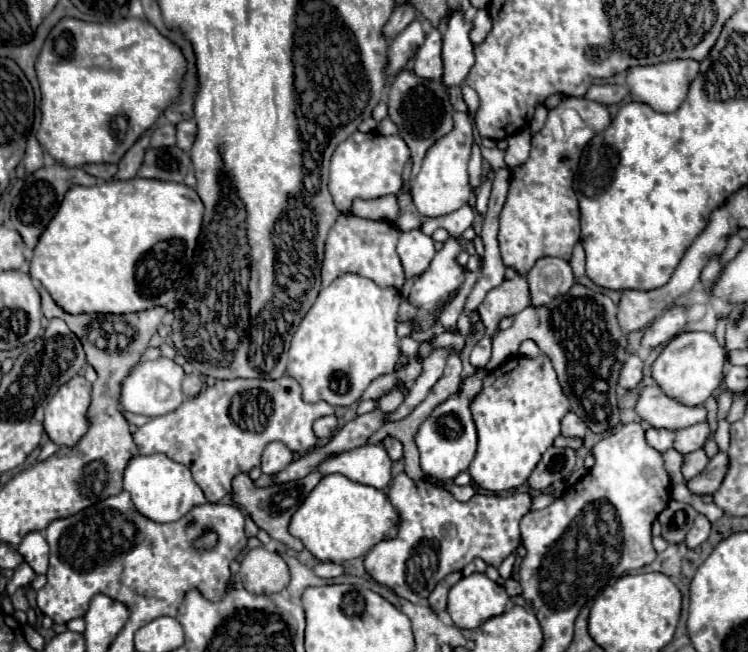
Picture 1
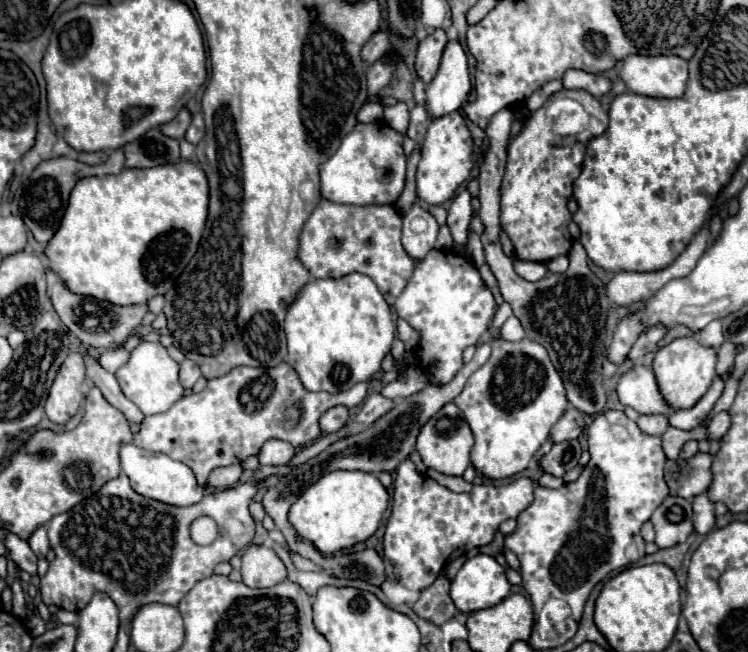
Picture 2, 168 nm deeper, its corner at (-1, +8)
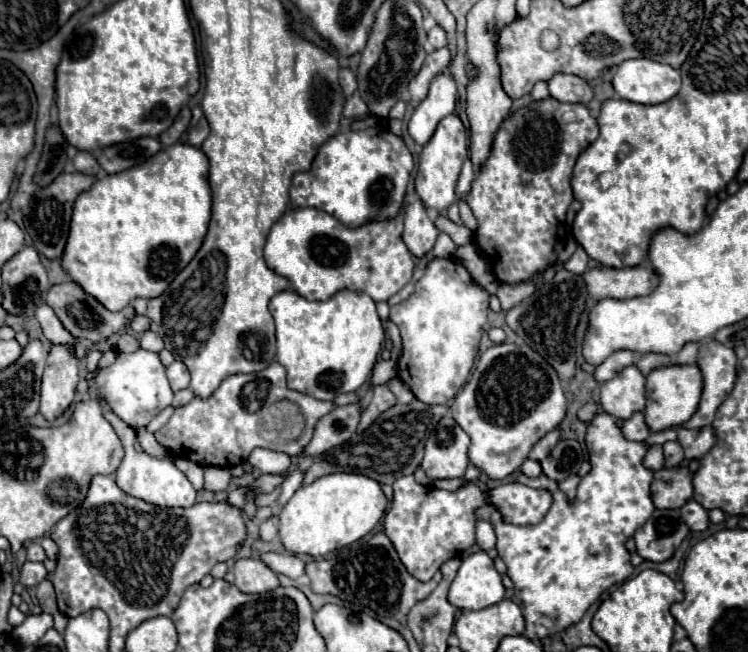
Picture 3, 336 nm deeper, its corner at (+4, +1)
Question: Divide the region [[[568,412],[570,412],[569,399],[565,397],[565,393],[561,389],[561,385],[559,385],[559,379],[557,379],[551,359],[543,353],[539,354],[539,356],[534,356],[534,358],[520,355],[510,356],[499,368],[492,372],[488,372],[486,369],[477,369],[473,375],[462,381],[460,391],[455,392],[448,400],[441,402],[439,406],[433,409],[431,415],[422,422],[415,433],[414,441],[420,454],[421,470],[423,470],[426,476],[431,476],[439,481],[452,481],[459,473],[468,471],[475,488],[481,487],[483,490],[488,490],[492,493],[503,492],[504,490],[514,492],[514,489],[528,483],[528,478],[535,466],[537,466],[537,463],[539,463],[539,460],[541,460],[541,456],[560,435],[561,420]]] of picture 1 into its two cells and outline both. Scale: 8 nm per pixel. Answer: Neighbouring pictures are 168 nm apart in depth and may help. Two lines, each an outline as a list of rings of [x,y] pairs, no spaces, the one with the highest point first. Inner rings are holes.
[[[542,353],[534,358],[510,356],[496,370],[486,371],[481,391],[469,402],[469,411],[477,429],[478,440],[475,458],[469,464],[468,472],[475,488],[481,487],[496,493],[504,490],[514,492],[514,489],[528,483],[528,478],[541,456],[560,435],[561,420],[570,412],[570,407],[569,399],[559,385],[551,359]]]
[[[477,369],[473,375],[464,379],[460,391],[441,402],[419,426],[414,441],[420,454],[421,470],[426,476],[439,481],[452,481],[459,473],[468,471],[469,464],[475,458],[478,440],[469,402],[481,391],[484,376],[486,369]]]

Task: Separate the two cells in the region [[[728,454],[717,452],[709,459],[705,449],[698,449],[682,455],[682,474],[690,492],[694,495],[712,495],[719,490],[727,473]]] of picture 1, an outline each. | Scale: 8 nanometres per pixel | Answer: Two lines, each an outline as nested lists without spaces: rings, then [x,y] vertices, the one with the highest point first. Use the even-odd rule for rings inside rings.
[[[698,449],[694,452],[688,452],[682,455],[682,474],[685,481],[691,480],[705,468],[709,462],[705,449]]]
[[[717,452],[713,458],[709,459],[705,468],[702,469],[698,476],[685,481],[690,492],[694,495],[703,497],[703,495],[712,495],[719,490],[727,473],[729,464],[728,454]]]

